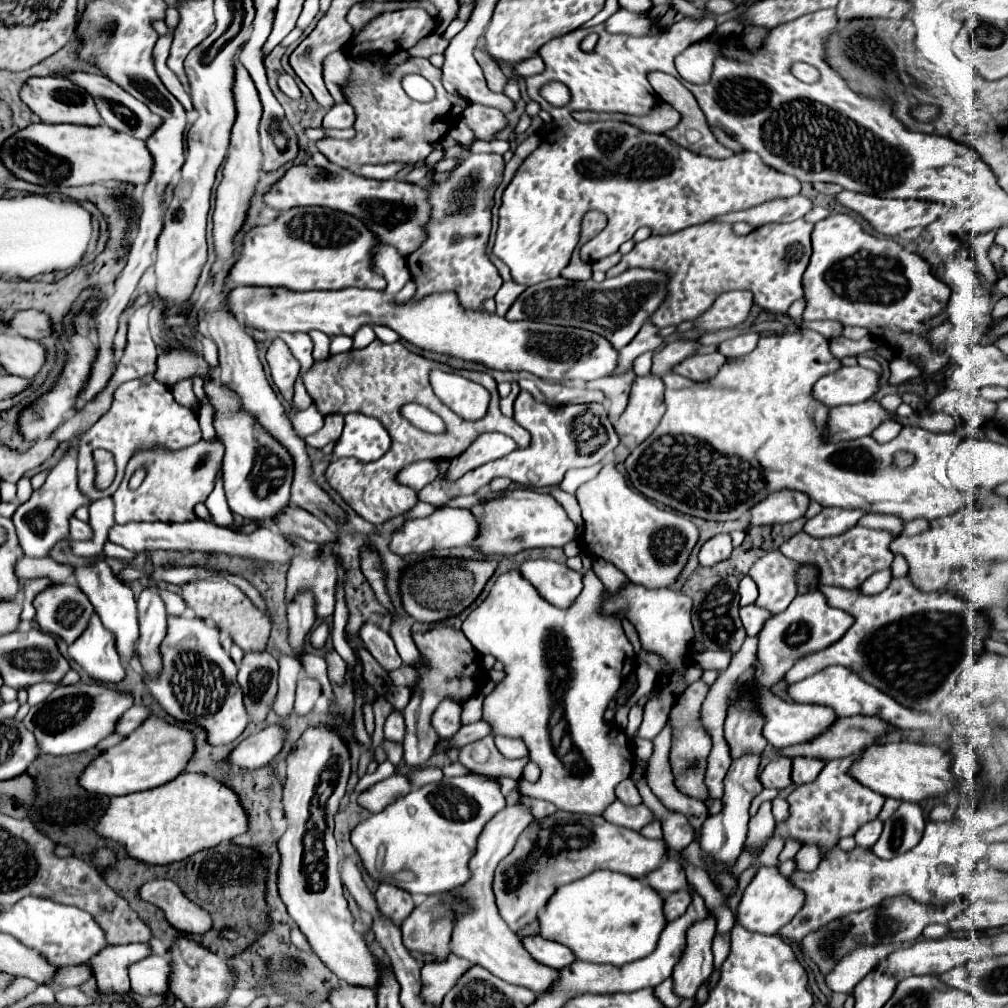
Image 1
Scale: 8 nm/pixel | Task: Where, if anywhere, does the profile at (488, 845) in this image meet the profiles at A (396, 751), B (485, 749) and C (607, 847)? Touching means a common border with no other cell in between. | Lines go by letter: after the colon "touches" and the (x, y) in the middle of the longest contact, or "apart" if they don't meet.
A: apart
B: apart
C: touches (493, 881)

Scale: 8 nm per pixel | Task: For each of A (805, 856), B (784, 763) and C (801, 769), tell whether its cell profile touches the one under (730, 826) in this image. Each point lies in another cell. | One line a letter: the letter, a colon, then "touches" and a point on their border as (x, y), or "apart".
A: apart
B: touches (759, 780)
C: apart

